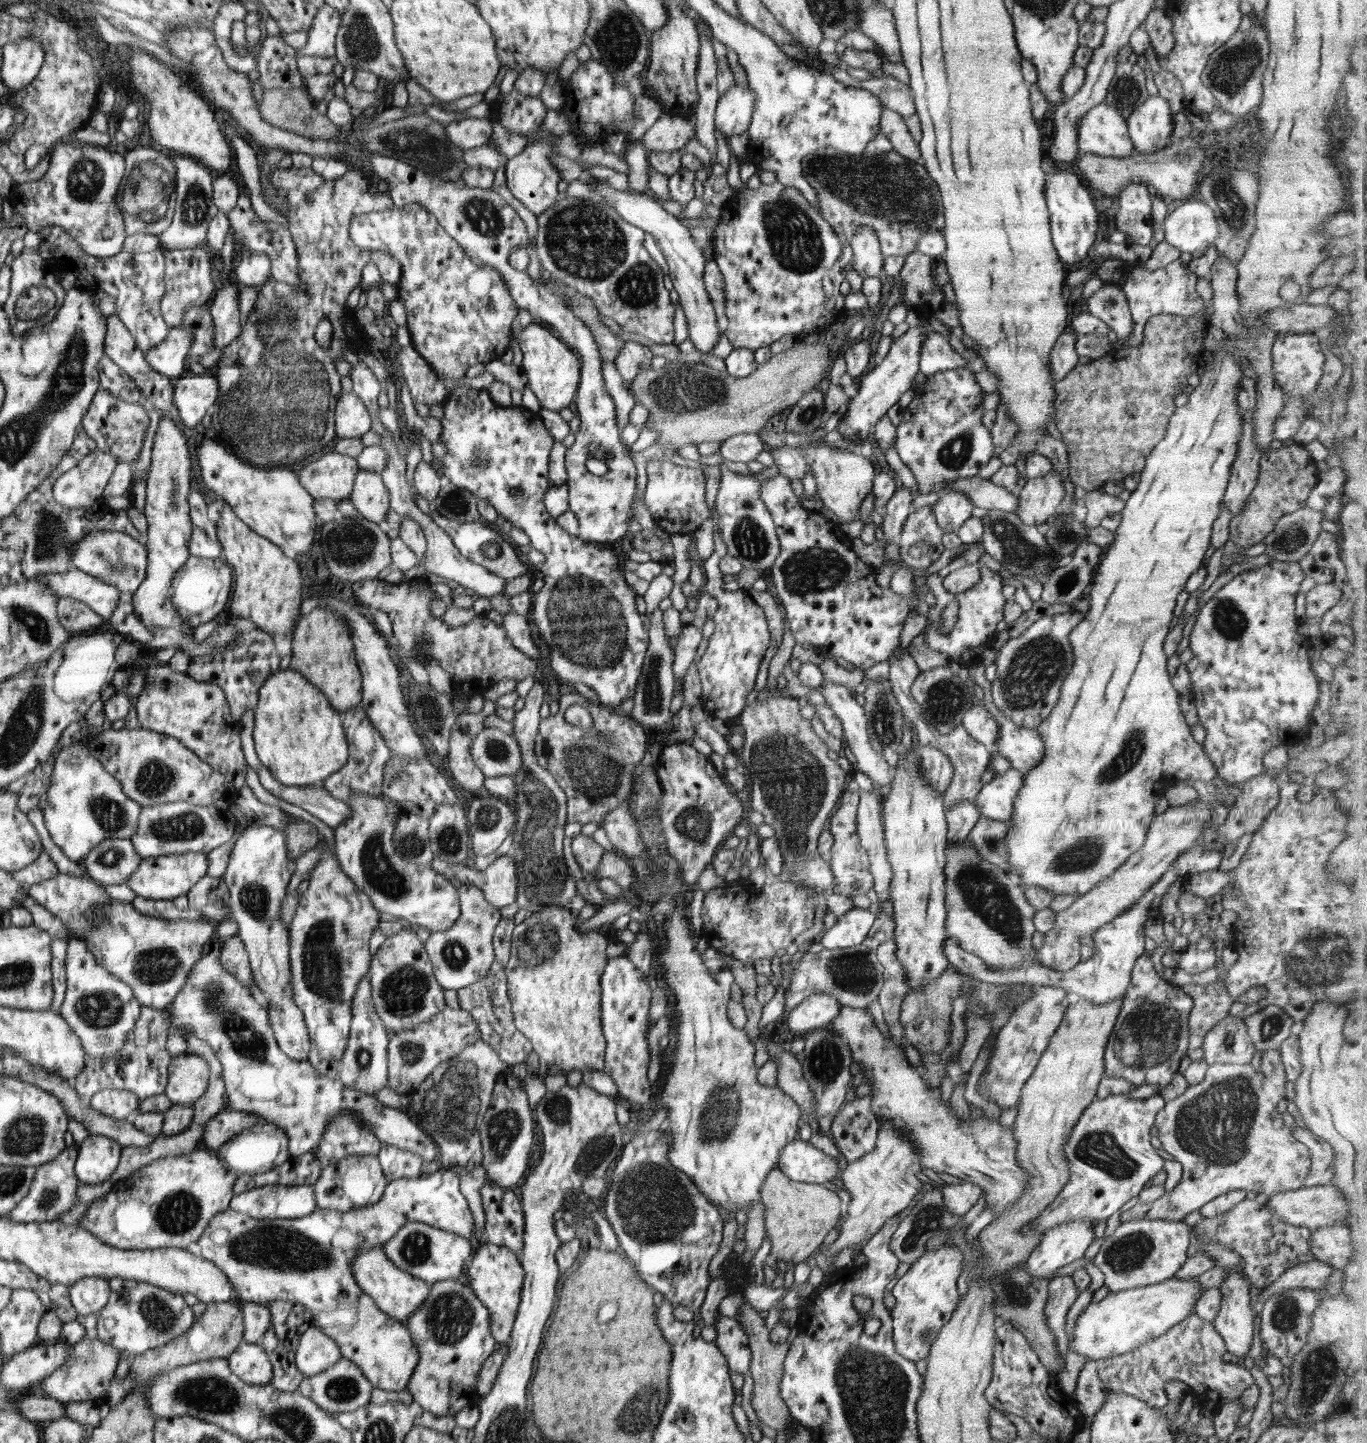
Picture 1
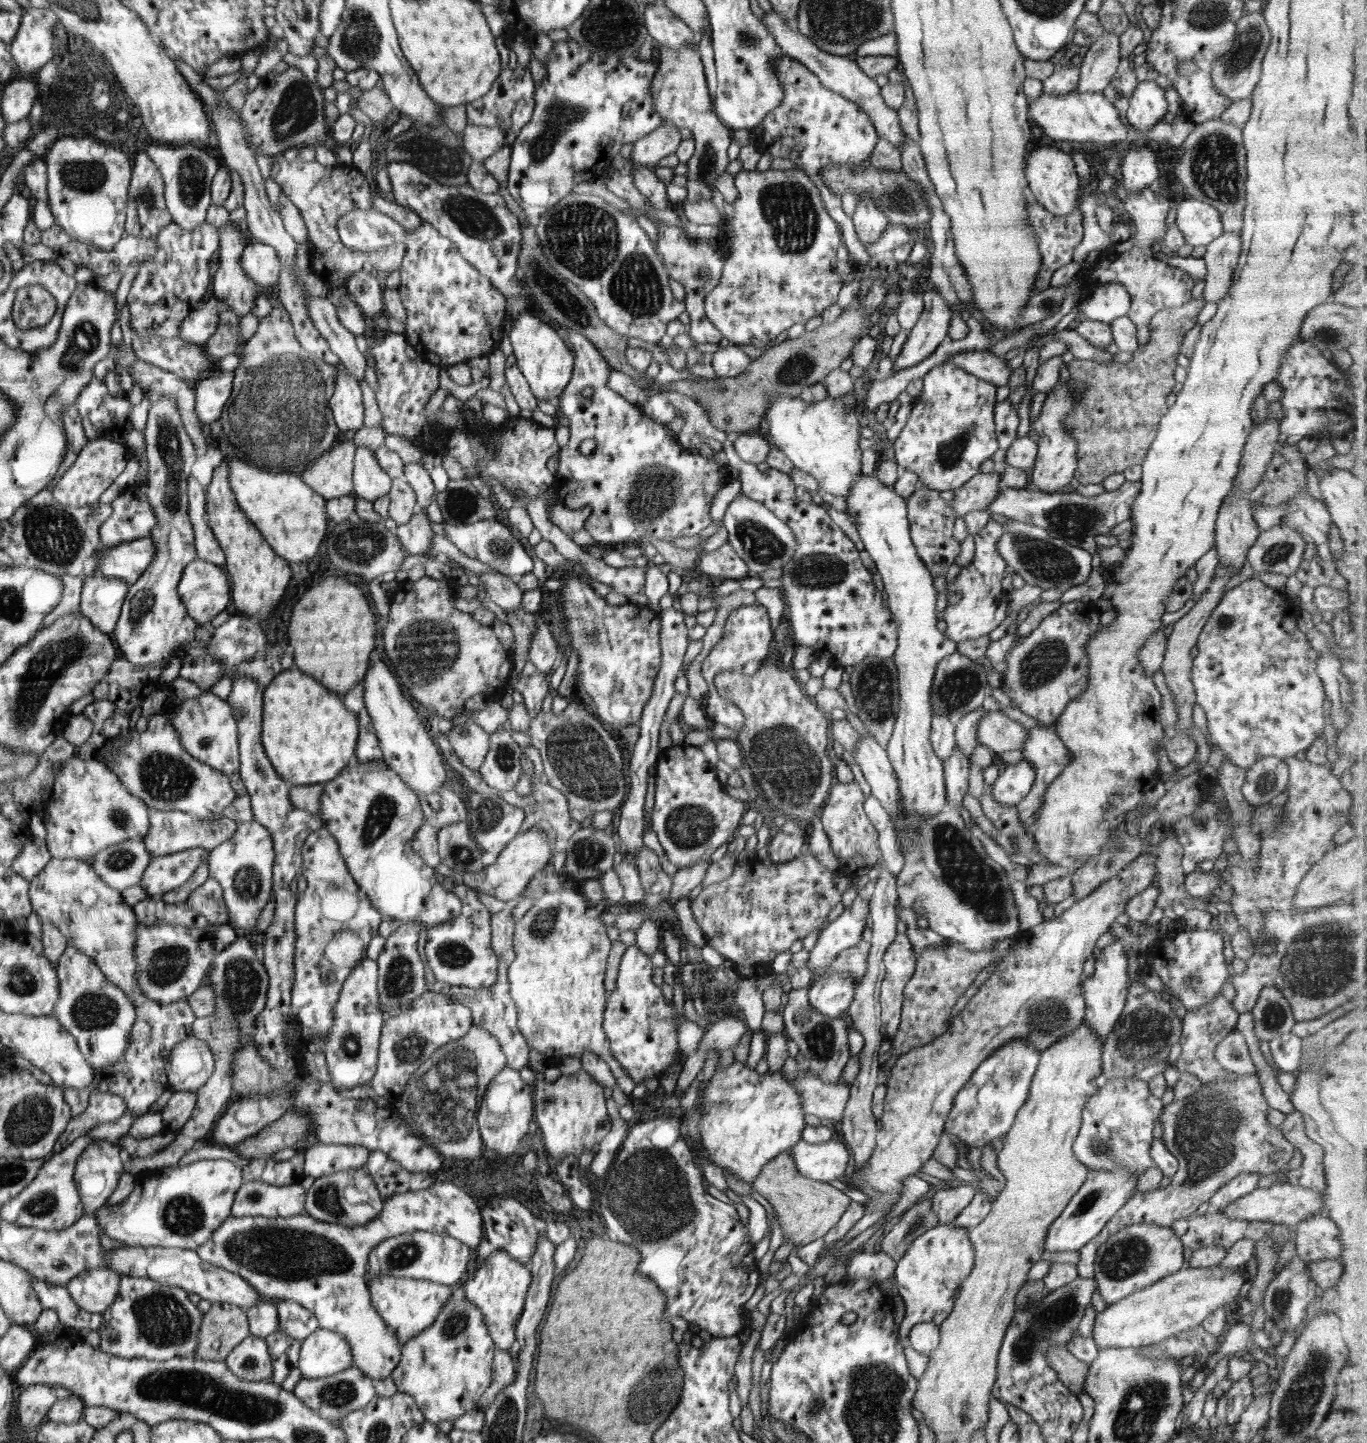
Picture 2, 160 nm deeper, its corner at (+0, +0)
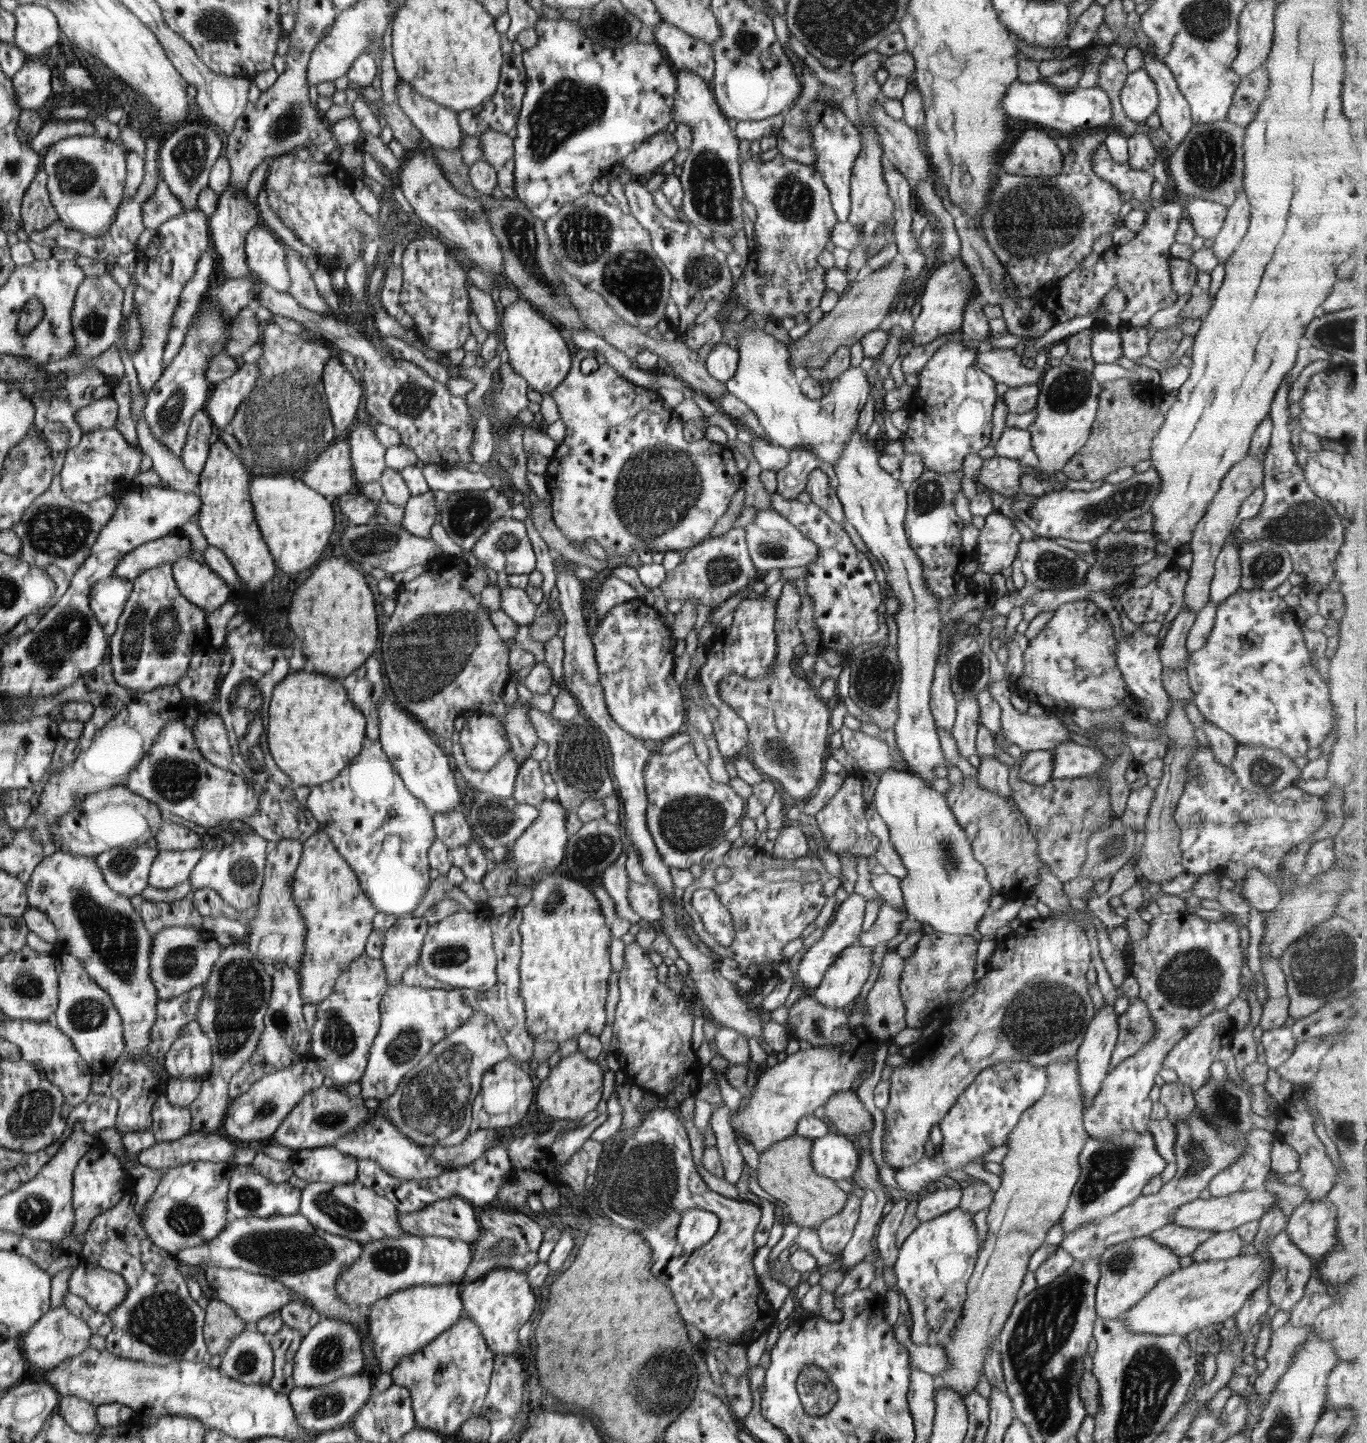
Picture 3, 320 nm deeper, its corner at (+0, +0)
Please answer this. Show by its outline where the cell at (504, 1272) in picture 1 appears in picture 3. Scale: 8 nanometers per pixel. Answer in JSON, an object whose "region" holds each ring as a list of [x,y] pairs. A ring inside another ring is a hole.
{"region":[[[494,1269],[464,1287],[461,1293],[464,1314],[478,1325],[486,1344],[494,1352],[510,1355],[519,1348],[518,1330],[530,1320],[536,1308],[536,1298],[530,1286],[527,1273],[514,1269]]]}

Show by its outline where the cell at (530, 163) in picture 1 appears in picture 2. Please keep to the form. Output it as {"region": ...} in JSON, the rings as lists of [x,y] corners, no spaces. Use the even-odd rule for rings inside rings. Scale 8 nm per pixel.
{"region":[[[570,36],[563,41],[553,41],[552,52],[548,55],[544,62],[546,67],[546,77],[541,84],[535,85],[533,94],[533,109],[529,121],[519,130],[517,137],[513,142],[511,149],[510,165],[507,170],[507,184],[508,192],[512,198],[520,205],[522,211],[526,215],[529,222],[536,223],[540,217],[546,215],[550,208],[554,207],[558,202],[561,202],[566,196],[572,193],[572,189],[576,184],[582,182],[592,182],[602,174],[602,169],[611,166],[614,156],[620,152],[620,148],[624,144],[635,143],[637,140],[644,138],[647,134],[654,132],[660,125],[664,123],[661,114],[658,114],[654,106],[651,95],[651,84],[657,71],[657,64],[655,59],[650,61],[642,61],[637,59],[636,55],[619,55],[619,54],[600,54],[593,53],[585,46],[578,44]]]}

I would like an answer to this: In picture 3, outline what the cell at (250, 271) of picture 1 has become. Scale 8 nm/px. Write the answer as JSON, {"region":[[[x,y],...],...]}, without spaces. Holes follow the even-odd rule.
{"region":[[[264,222],[258,223],[246,236],[245,252],[252,273],[274,290],[289,292],[291,280],[284,248]]]}

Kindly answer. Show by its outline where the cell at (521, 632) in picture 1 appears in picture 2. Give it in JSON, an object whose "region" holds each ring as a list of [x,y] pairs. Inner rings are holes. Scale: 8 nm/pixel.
{"region":[[[546,623],[537,626],[533,633],[528,649],[528,661],[534,664],[537,671],[549,675],[559,663],[558,646]]]}

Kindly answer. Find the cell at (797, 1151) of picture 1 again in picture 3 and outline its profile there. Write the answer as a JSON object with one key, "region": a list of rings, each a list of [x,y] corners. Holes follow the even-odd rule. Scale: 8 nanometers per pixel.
{"region":[[[835,1131],[813,1140],[810,1151],[814,1172],[834,1181],[852,1182],[858,1171],[858,1156],[857,1145]]]}

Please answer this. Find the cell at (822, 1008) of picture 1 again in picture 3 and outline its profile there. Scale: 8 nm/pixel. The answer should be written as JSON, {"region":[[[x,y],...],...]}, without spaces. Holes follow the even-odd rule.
{"region":[[[859,938],[835,958],[818,988],[809,992],[823,1005],[843,1008],[859,998],[873,966],[875,947],[861,945]]]}

